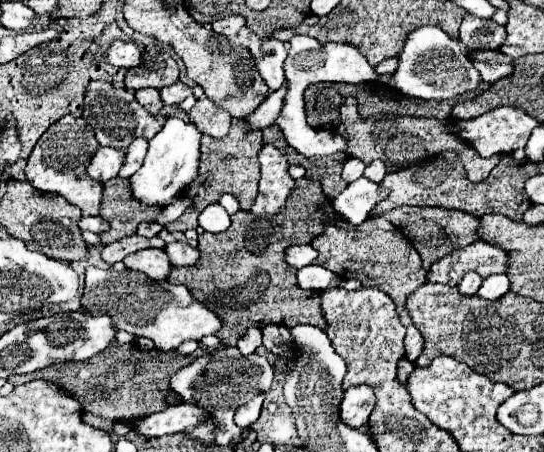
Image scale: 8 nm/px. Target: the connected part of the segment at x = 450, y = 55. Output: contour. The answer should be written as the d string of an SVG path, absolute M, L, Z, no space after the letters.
M419 27L413 33L409 33L405 47L397 59L399 59L397 71L391 75L383 75L381 81L393 77L393 81L397 83L395 87L407 97L435 99L435 101L453 99L457 95L475 91L481 83L481 75L467 59L465 49L459 49L459 41L451 39L439 27Z

